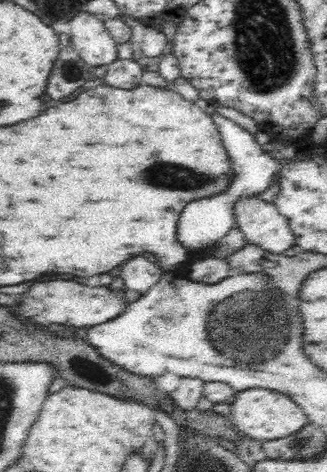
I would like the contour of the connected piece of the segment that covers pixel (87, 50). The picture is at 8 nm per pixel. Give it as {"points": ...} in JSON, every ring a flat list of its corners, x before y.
{"points":[[80,10,70,18,68,24,74,48,92,68,107,65,117,59,117,43,104,20,98,18,98,13]]}

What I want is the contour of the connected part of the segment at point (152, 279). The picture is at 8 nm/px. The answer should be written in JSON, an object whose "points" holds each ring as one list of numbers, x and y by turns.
{"points":[[134,256,124,264,122,276,126,278,128,289,144,294,162,278,163,271,162,265,158,262,146,256]]}

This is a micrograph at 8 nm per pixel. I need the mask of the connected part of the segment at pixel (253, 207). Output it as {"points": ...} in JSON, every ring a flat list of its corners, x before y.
{"points":[[260,195,239,196,233,204,233,219,246,241,268,251,282,253,295,244,288,219,278,211,274,201]]}

